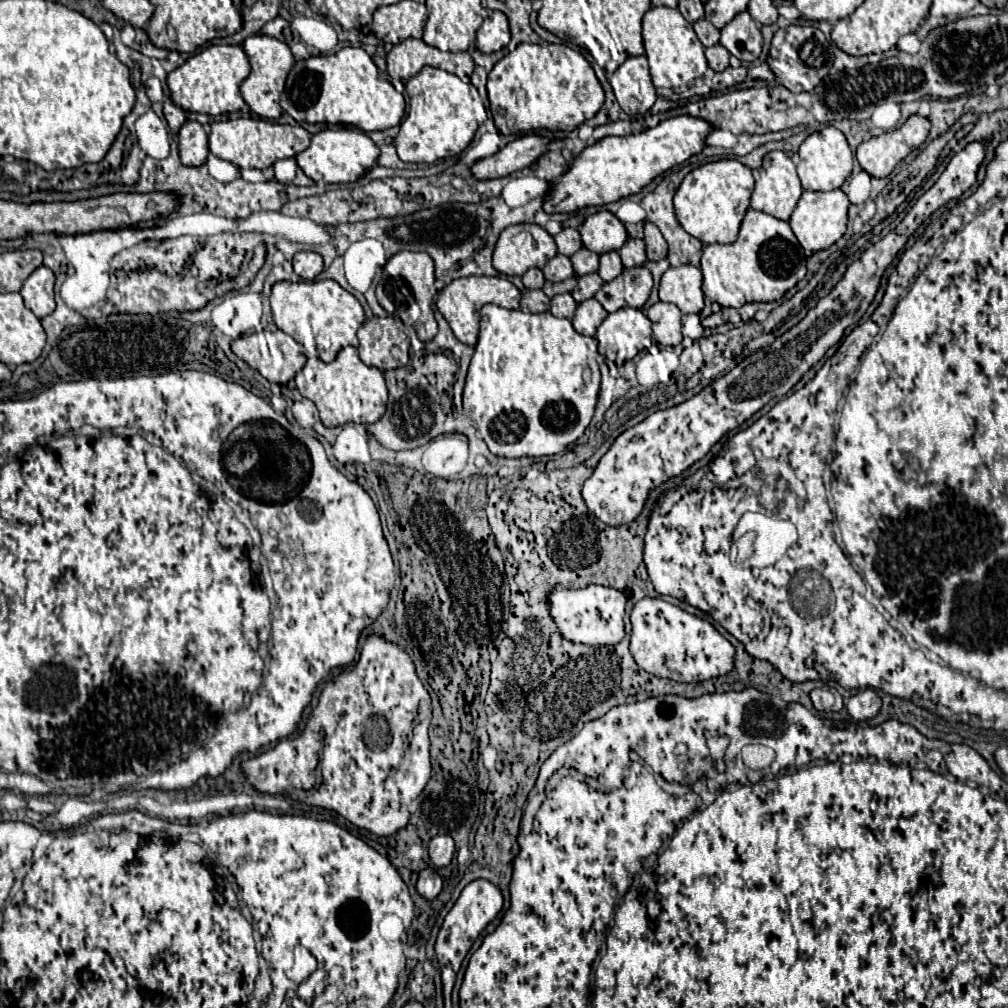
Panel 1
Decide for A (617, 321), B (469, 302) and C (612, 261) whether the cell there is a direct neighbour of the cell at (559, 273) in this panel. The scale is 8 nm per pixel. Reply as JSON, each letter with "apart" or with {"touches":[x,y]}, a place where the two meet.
{"A":"apart","B":"apart","C":"apart"}

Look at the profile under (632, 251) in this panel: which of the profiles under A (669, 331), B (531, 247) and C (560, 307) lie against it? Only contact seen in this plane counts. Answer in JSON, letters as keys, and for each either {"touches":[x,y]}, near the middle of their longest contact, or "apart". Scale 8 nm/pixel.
{"A":"apart","B":"apart","C":"apart"}

